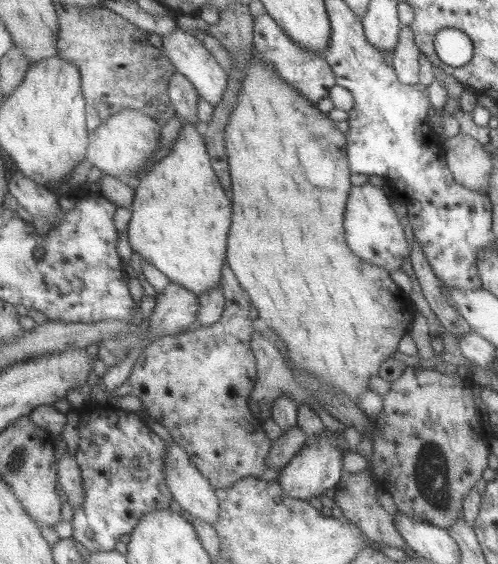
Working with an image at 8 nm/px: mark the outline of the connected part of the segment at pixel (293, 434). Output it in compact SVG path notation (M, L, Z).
M300 425L286 432L274 441L275 445L269 459L269 467L282 469L288 466L305 449L306 441L309 438L308 432Z

